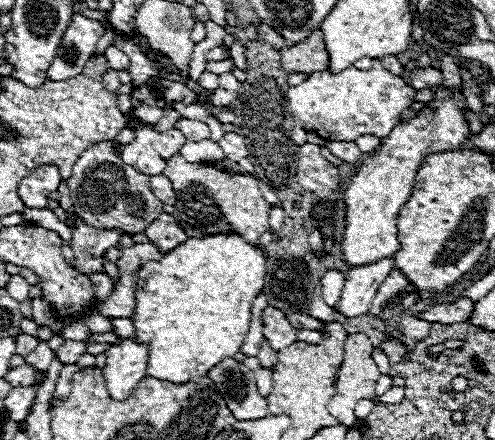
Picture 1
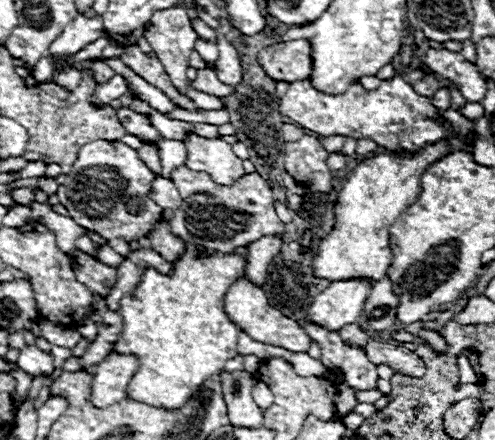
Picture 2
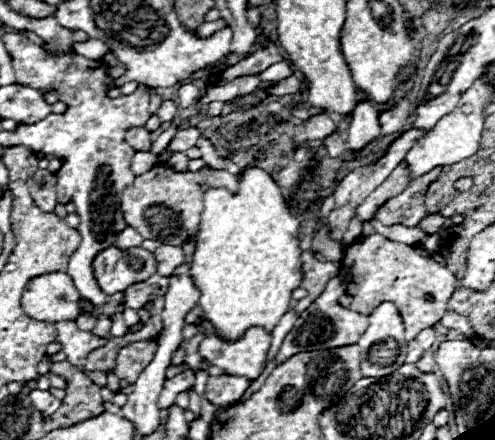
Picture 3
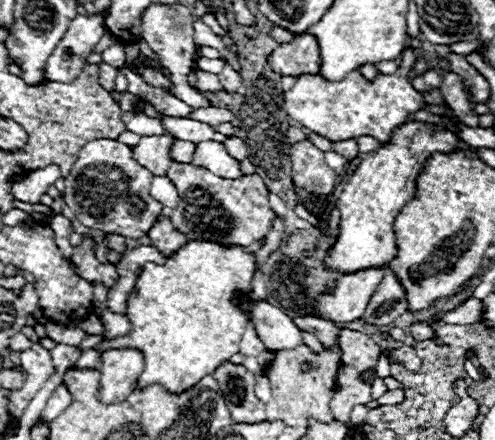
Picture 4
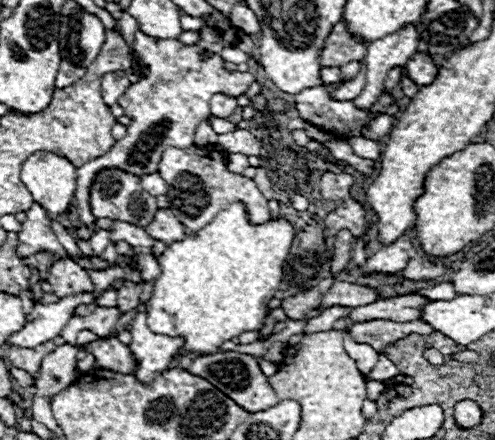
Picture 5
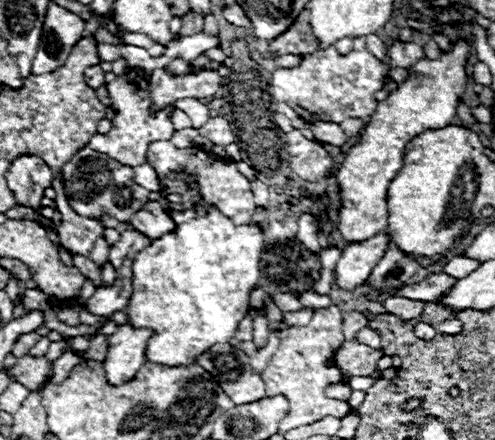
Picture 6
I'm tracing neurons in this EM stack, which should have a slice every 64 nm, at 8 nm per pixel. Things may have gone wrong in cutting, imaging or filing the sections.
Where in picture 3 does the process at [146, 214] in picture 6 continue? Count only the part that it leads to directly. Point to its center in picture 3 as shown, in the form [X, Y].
[169, 259]

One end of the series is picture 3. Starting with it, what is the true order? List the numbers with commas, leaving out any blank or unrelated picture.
3, 5, 6, 1, 4, 2

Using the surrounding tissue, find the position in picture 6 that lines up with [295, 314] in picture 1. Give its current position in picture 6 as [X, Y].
[286, 298]

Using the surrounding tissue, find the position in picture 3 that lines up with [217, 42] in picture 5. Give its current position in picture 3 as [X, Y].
[90, 88]

